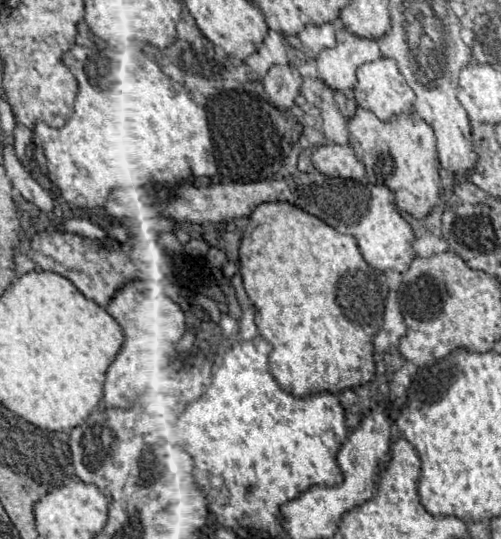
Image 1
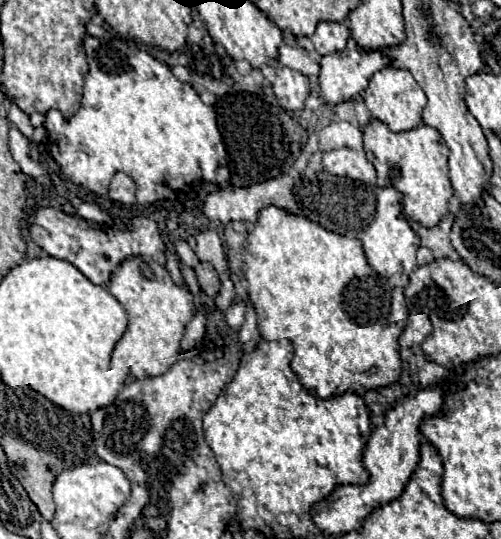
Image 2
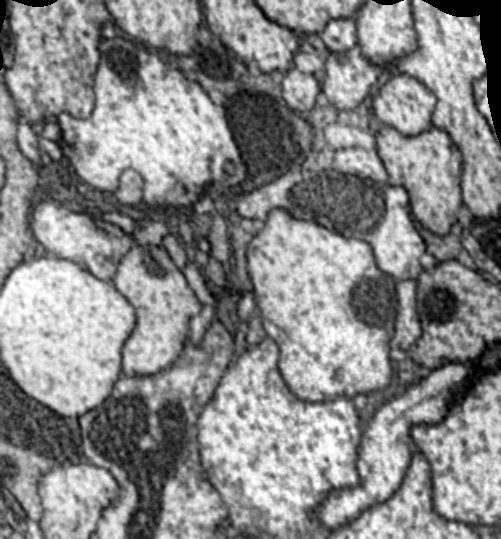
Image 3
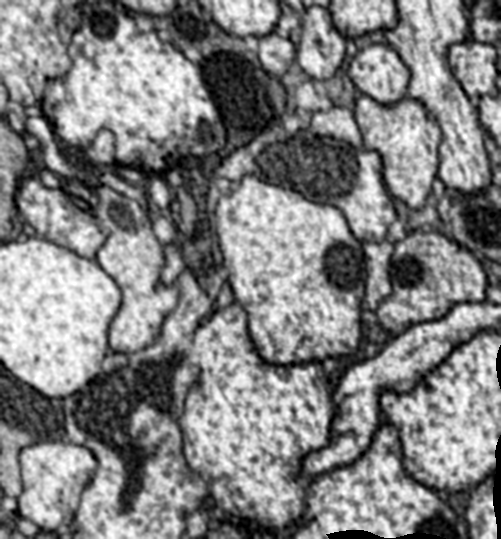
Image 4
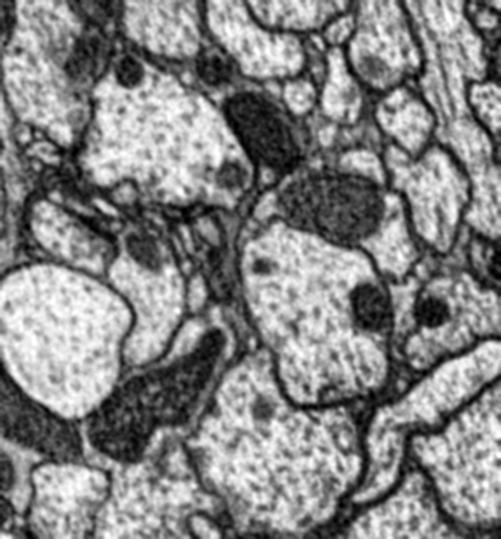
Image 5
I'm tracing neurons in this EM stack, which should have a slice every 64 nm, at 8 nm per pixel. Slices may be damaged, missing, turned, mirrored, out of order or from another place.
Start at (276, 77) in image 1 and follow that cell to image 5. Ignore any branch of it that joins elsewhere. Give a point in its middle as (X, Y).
(301, 96)

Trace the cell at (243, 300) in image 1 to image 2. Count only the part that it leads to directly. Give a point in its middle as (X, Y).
(249, 333)

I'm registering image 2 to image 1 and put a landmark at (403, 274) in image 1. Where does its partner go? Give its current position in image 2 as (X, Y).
(410, 277)

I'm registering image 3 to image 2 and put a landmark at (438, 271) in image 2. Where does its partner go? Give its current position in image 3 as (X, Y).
(448, 269)

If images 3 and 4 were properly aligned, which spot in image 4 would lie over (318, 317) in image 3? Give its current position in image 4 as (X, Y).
(290, 278)

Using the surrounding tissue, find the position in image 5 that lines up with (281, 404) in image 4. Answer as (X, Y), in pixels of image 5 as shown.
(311, 443)

